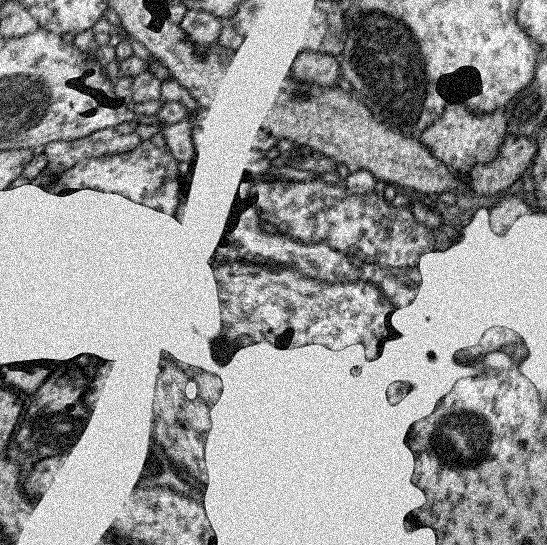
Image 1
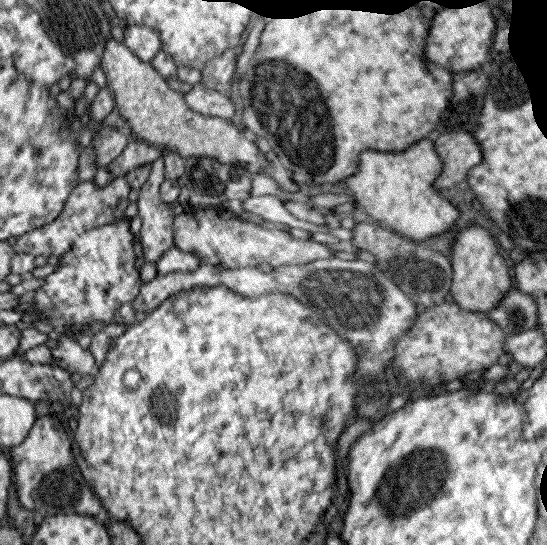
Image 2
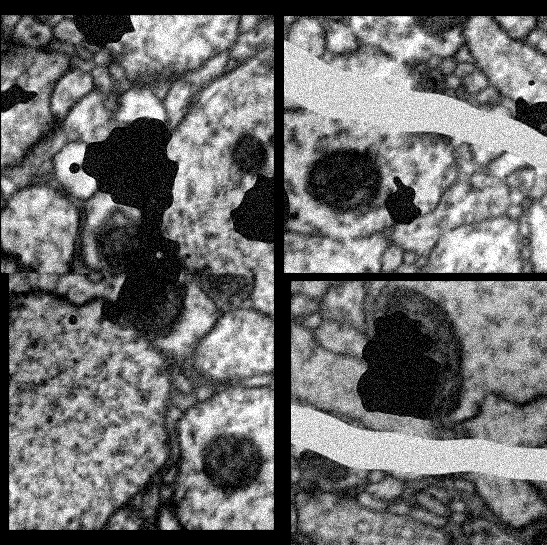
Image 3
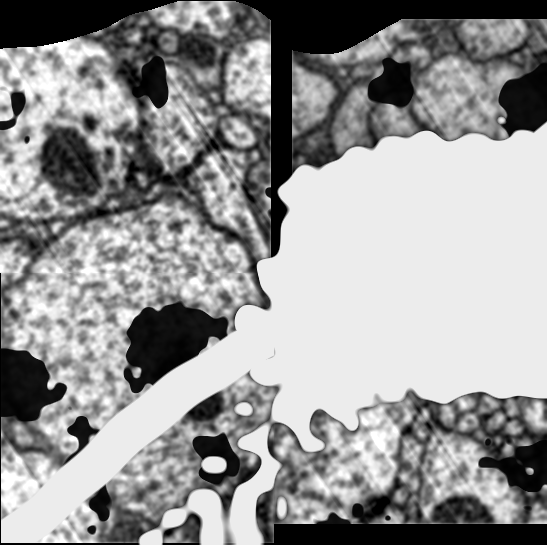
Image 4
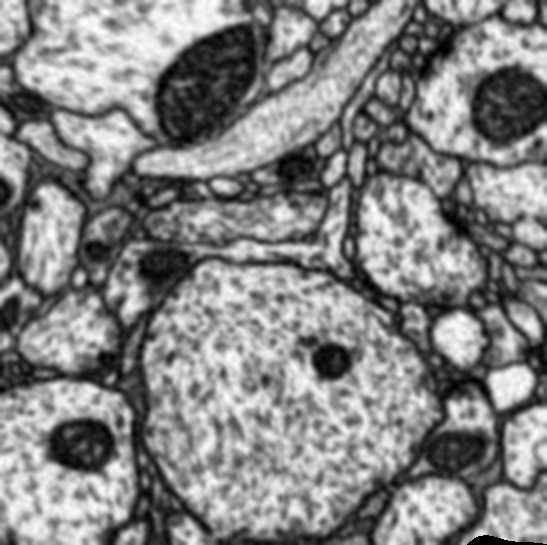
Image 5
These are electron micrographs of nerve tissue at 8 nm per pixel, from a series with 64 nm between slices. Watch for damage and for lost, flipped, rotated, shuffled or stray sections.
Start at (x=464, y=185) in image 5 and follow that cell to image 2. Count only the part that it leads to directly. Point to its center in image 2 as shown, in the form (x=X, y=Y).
(x=21, y=264)

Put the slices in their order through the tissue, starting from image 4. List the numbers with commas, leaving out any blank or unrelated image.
4, 1, 5, 3, 2

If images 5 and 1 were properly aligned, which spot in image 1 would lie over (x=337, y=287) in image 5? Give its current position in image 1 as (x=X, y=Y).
(x=221, y=274)

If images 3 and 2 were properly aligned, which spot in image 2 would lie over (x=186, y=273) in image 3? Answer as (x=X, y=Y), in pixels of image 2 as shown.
(x=376, y=267)

